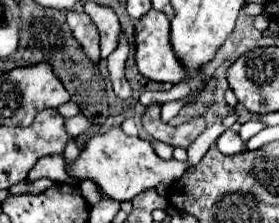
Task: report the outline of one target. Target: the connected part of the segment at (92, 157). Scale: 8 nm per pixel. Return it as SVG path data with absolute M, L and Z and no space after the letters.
M217 119L217 123L213 127L207 127L189 147L187 147L188 159L186 162L163 161L161 157L157 157L157 153L153 151L151 141L141 139L141 137L127 137L119 127L111 129L103 135L93 135L85 149L81 151L79 159L67 167L67 173L75 179L93 179L101 191L105 195L109 195L115 201L131 201L133 197L137 197L141 191L145 189L153 189L159 184L171 186L181 175L185 173L185 169L194 166L201 161L201 157L207 153L207 149L211 147L211 143L217 141L217 137L223 133L225 129L221 127L221 119Z

